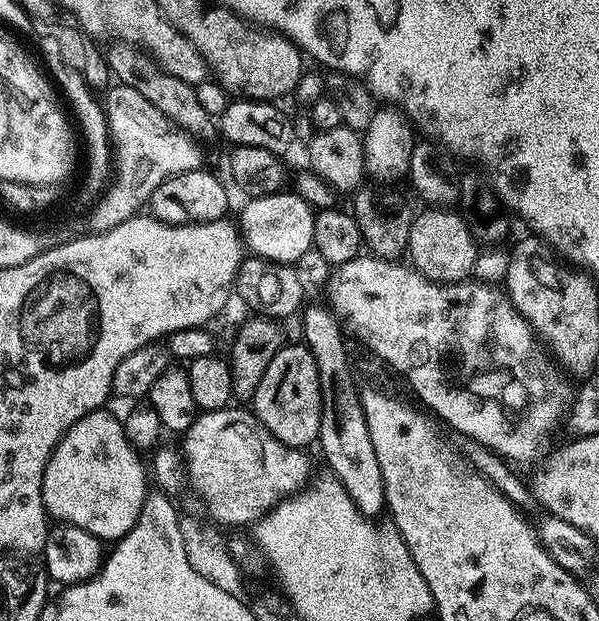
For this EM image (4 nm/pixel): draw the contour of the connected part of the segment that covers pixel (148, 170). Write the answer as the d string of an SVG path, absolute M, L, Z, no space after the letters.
M116 83L106 89L105 95L107 95L107 100L105 98L107 124L113 149L113 179L89 212L92 233L111 232L113 226L121 226L121 222L136 215L142 209L139 207L142 204L144 207L150 201L153 190L157 190L161 182L182 172L194 172L204 167L203 156L199 153L200 145L184 132L176 130L175 124L169 122L169 118L165 118L165 114L161 114L161 110L157 110L157 106L153 106L153 102L148 102L130 83Z

